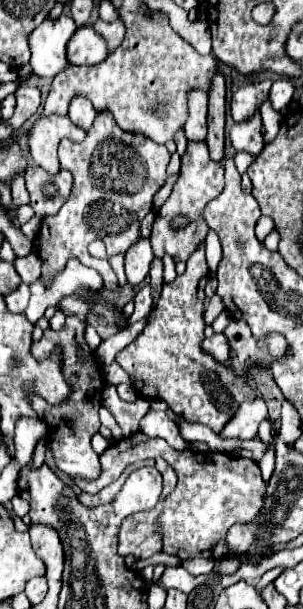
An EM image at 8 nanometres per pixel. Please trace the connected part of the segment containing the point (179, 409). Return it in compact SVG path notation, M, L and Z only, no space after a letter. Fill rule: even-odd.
M205 243L201 244L186 262L185 272L173 282L163 284L159 304L153 310L145 330L119 352L119 366L131 376L133 388L139 396L151 400L165 400L169 408L187 422L199 422L213 432L231 420L245 398L253 396L245 378L237 378L225 364L217 364L201 350L203 340L203 298L209 280L205 260Z

